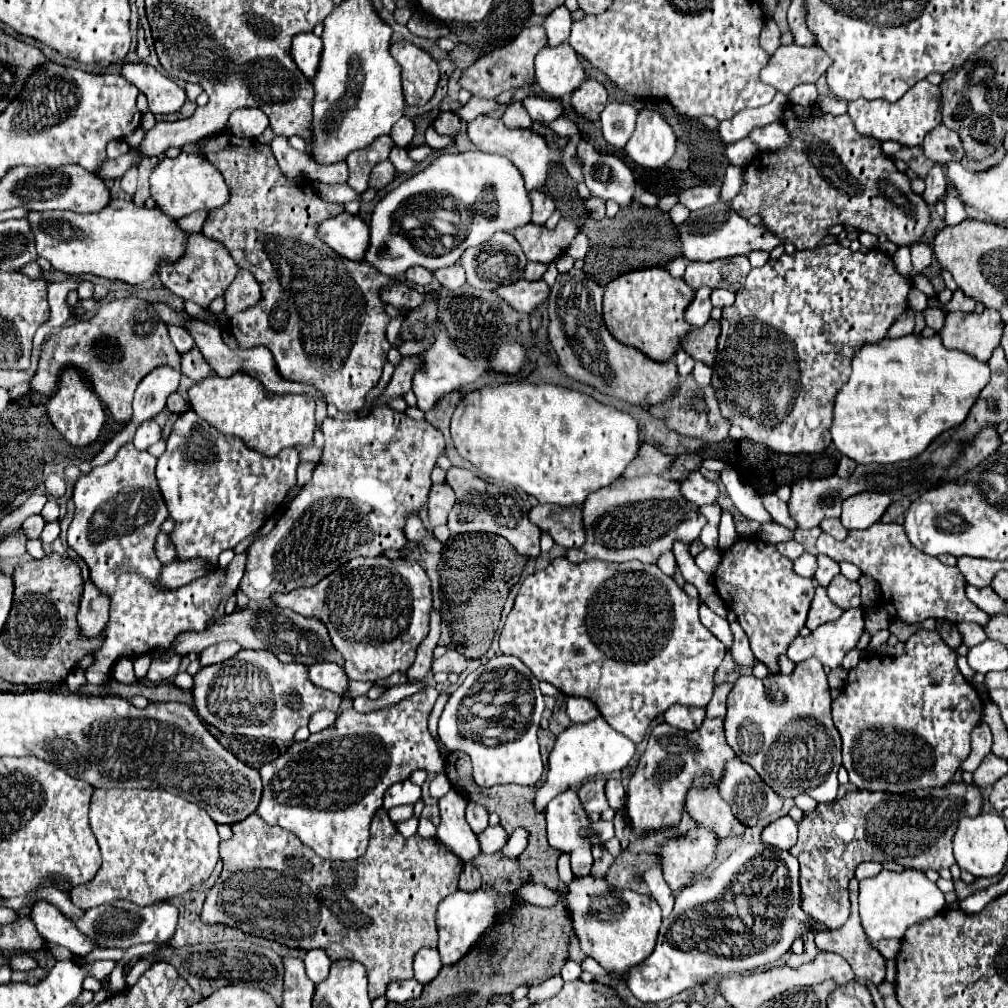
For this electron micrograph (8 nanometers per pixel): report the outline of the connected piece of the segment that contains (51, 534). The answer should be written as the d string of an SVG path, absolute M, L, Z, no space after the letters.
M49 522L49 524L45 524L45 528L41 532L41 542L51 544L57 536L59 536L59 522Z

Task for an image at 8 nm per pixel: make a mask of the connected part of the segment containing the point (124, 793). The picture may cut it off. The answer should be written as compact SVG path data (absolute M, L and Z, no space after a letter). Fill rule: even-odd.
M95 788L93 798L91 798L89 826L97 838L103 862L93 880L71 890L71 902L81 910L93 908L97 904L107 904L107 900L113 900L113 898L127 898L141 906L149 906L149 904L175 898L199 886L203 880L207 880L219 860L221 840L217 834L217 824L197 804L181 800L181 796L169 794L165 790Z

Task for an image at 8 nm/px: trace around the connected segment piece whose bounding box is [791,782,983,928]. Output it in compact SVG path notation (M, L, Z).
M965 782L949 784L939 788L927 788L927 790L913 790L903 794L891 794L891 792L865 792L855 790L847 792L841 800L835 800L831 804L819 804L815 812L805 814L805 818L799 822L799 840L791 848L791 854L799 858L801 864L801 894L803 894L803 906L809 916L823 924L825 928L841 928L843 922L849 918L849 894L847 884L855 874L855 868L861 862L897 862L907 868L917 870L941 870L951 868L955 864L951 838L957 830L957 824L965 816L977 816L983 806L981 788Z

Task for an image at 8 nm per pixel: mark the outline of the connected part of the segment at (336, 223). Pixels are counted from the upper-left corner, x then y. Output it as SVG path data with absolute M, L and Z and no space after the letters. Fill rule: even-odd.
M343 212L321 224L319 236L337 254L361 262L369 248L369 226L359 218Z

